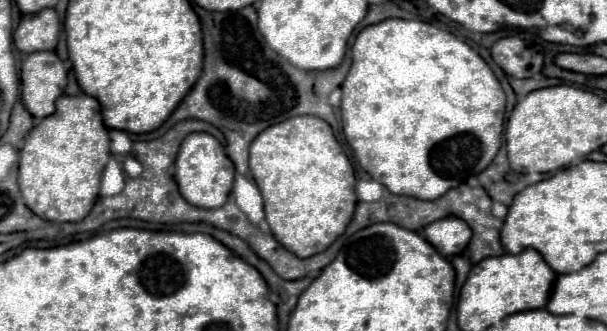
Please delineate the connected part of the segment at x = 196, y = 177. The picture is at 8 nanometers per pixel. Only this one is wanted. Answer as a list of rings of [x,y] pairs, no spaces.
[[[194,132],[184,138],[180,152],[176,156],[174,178],[178,182],[180,194],[190,204],[194,204],[198,208],[220,208],[232,190],[234,174],[236,174],[234,162],[226,156],[222,144],[214,136],[210,136],[206,132]]]

